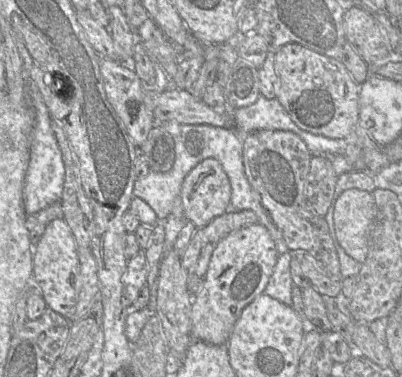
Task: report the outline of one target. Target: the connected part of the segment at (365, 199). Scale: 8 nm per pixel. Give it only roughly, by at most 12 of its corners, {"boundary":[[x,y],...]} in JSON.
{"boundary":[[345,190],[335,202],[336,238],[360,264],[368,254],[375,199]]}

